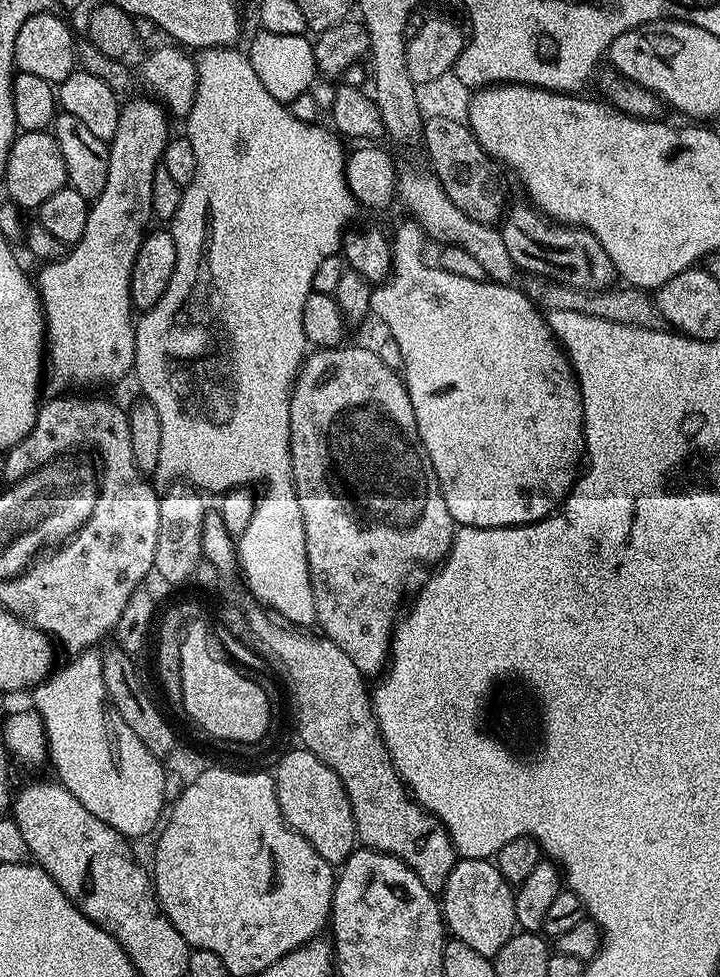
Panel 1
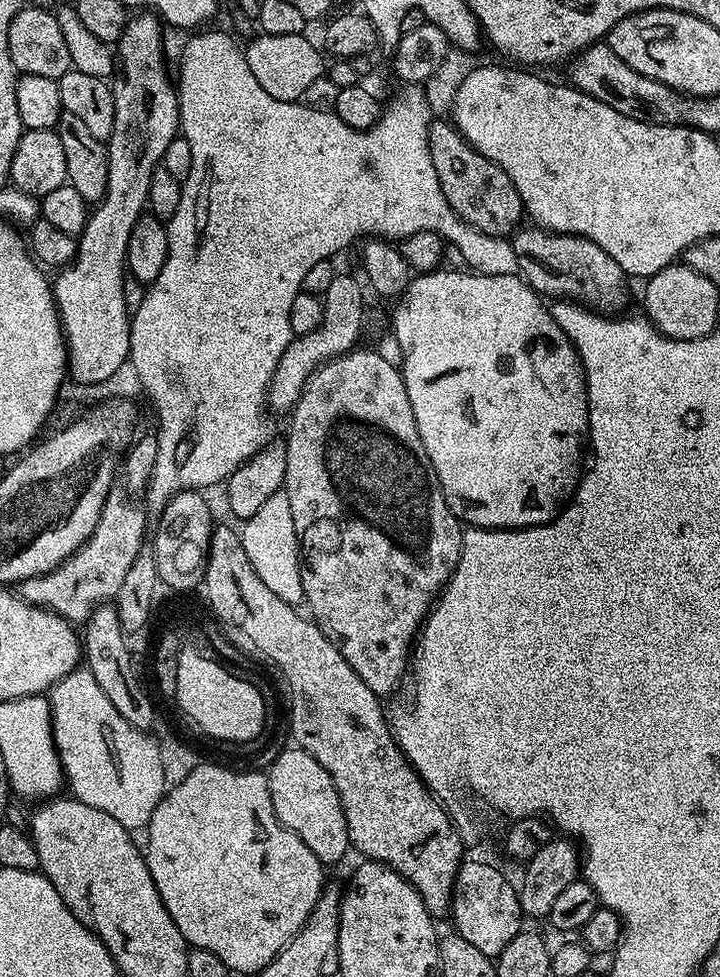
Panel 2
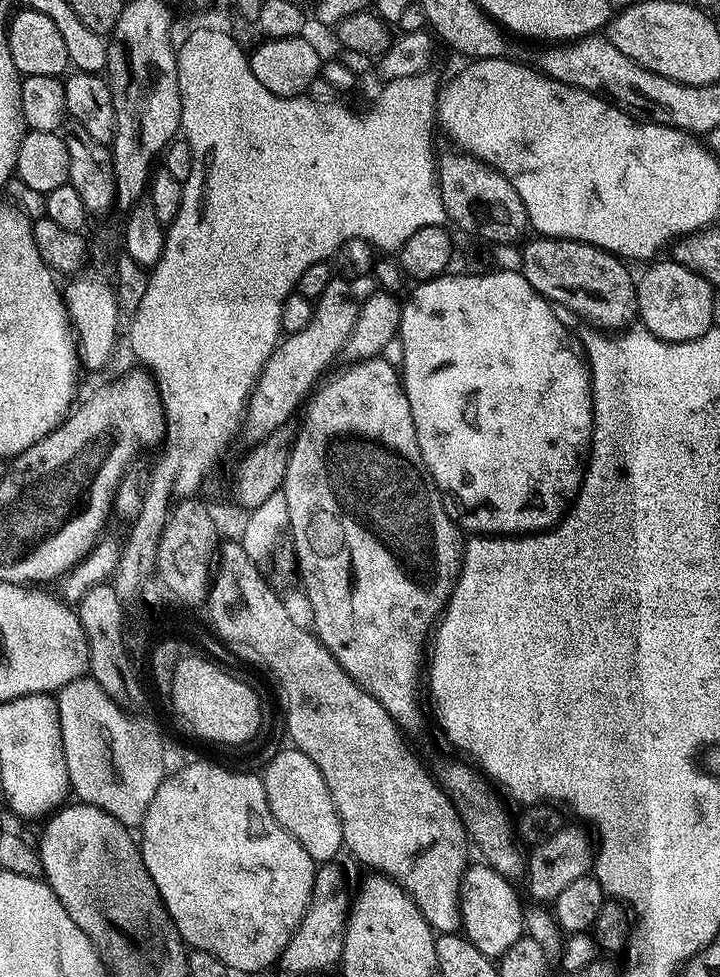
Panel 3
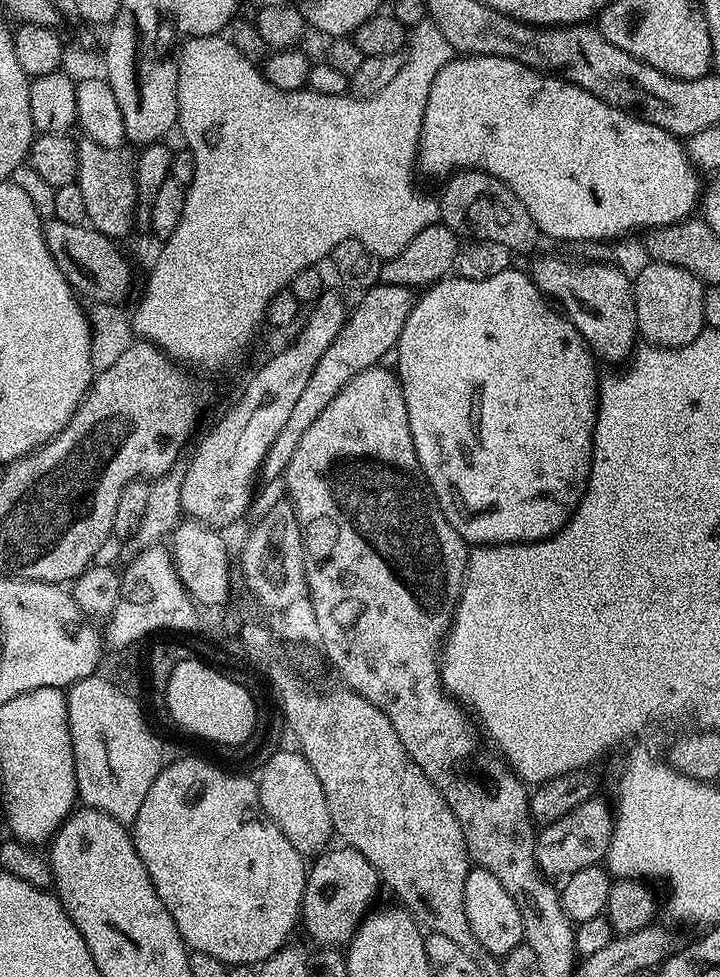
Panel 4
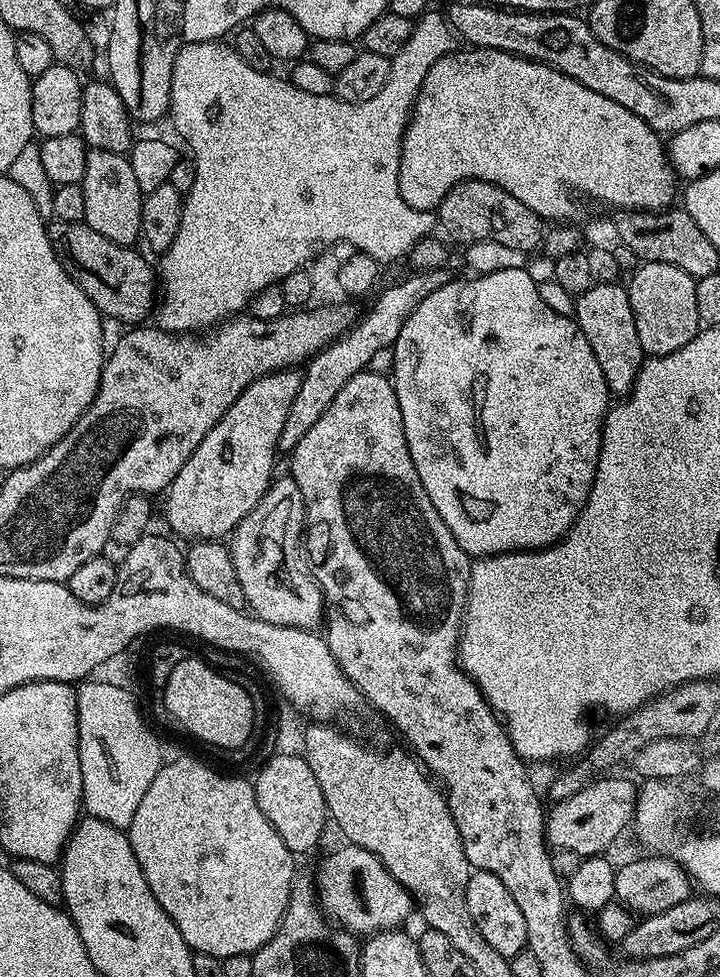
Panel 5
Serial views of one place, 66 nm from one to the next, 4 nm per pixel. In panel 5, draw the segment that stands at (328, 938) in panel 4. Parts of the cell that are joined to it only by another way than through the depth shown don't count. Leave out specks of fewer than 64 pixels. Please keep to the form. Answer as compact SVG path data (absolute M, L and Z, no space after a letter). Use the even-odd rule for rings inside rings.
M345 843L324 860L314 887L322 911L329 921L353 934L371 934L396 930L414 912L414 897L384 869L382 862L370 850Z

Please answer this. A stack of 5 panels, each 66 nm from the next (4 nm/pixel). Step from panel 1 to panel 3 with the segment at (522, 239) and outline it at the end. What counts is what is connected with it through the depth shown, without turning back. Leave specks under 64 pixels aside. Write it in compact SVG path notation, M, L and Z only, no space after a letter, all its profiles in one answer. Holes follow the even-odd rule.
M529 239L523 245L522 266L526 282L530 282L530 286L534 286L538 294L542 294L552 304L566 306L569 314L573 317L581 316L586 323L592 324L588 326L596 330L624 330L637 319L636 280L628 273L629 265L621 257L613 256L611 252L603 252L601 248L595 248L577 240L532 239L536 240Z

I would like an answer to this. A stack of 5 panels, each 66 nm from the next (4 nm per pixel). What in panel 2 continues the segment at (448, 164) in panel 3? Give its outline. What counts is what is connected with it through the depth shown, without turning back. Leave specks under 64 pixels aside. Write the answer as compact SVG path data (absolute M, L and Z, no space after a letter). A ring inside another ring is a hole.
M433 119L428 128L430 138L430 154L434 158L434 170L438 170L438 182L442 186L442 194L446 194L446 202L470 226L474 226L482 234L511 237L521 227L526 213L524 203L510 178L490 158L468 145L466 138L456 129L451 119Z

